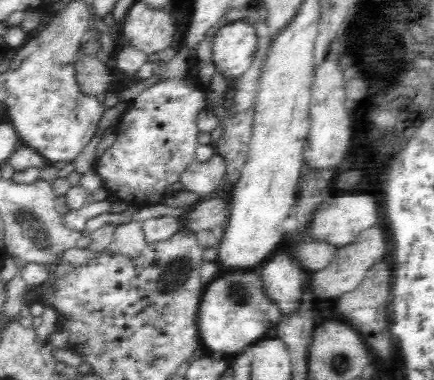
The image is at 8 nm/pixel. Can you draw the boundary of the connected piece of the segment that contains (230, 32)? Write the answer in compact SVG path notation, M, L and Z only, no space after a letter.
M244 20L228 22L212 36L210 54L222 77L236 80L246 73L258 50L257 32Z

